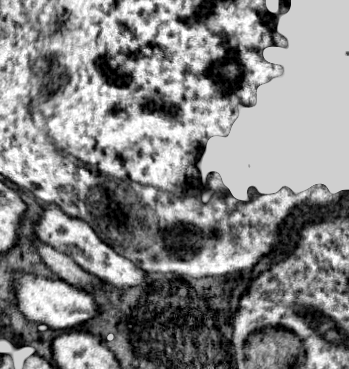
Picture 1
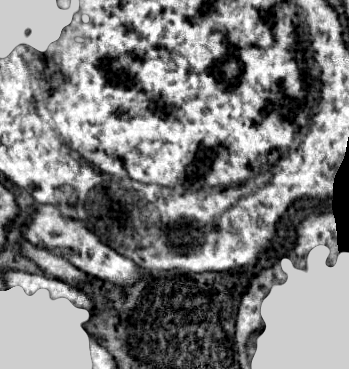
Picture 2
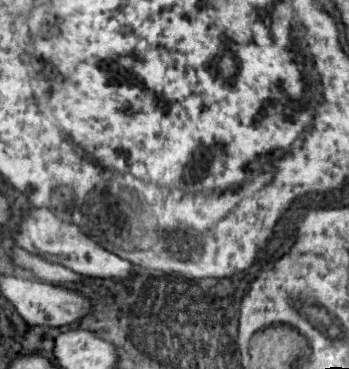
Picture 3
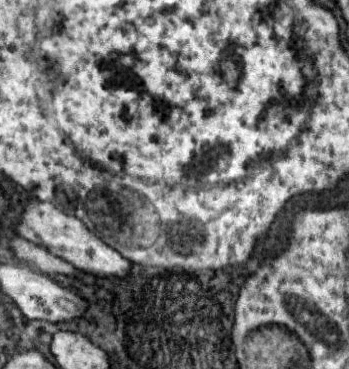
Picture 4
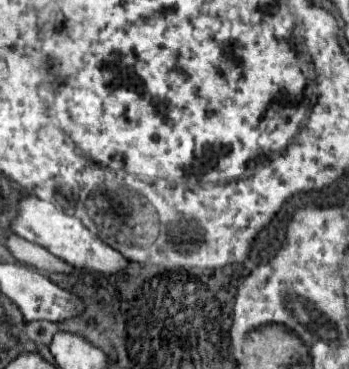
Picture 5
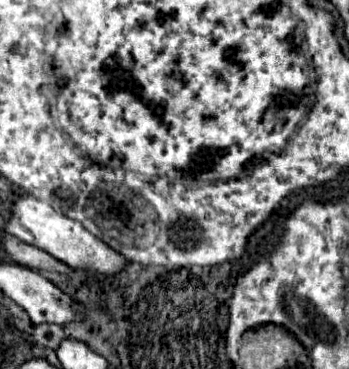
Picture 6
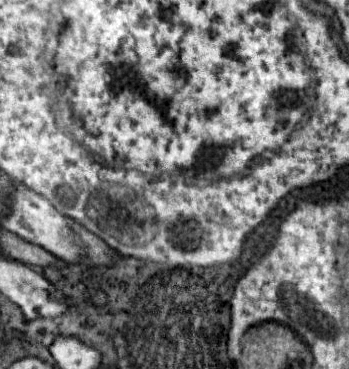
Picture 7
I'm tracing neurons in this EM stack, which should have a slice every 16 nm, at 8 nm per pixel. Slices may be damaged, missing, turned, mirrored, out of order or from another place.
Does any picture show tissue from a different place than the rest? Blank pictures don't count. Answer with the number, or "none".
none

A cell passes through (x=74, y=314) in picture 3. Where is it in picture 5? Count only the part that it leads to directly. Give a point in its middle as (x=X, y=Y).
(x=39, y=299)

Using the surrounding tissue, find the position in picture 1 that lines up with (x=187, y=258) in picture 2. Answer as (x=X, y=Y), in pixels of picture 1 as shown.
(x=184, y=262)

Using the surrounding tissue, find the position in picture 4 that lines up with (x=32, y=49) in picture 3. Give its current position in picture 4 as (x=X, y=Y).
(x=36, y=47)

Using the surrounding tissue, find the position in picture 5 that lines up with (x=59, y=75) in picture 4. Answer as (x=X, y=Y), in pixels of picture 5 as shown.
(x=59, y=75)

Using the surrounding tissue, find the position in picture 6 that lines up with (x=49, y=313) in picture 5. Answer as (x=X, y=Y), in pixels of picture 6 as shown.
(x=55, y=317)

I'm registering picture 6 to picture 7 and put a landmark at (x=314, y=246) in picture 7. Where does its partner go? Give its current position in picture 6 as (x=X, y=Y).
(x=317, y=244)

